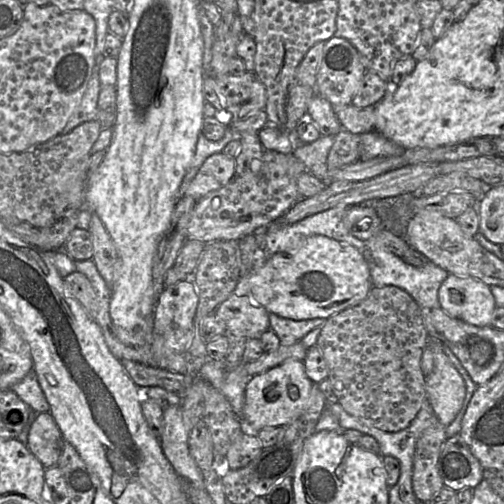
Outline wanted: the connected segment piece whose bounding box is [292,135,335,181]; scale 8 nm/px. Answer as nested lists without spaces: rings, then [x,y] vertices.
[[[321,135],[314,142],[298,145],[293,149],[292,154],[304,163],[307,172],[320,181],[326,181],[327,156],[334,139],[335,136],[333,135]]]

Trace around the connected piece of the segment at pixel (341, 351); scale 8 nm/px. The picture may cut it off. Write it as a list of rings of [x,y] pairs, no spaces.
[[[397,286],[372,287],[359,304],[328,317],[321,327],[317,346],[328,365],[328,380],[337,402],[366,425],[387,432],[406,428],[427,399],[421,358],[429,337],[419,305],[407,291]]]

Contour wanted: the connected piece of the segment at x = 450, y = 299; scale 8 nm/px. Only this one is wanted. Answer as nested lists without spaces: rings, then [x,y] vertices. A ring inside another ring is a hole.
[[[449,274],[439,288],[438,301],[454,318],[478,327],[491,326],[495,298],[490,286],[478,279]]]

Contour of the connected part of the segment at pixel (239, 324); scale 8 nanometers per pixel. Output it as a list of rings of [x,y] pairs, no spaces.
[[[232,294],[215,309],[226,325],[226,334],[259,339],[270,329],[269,312],[247,295]]]

